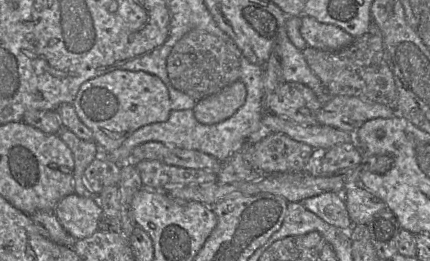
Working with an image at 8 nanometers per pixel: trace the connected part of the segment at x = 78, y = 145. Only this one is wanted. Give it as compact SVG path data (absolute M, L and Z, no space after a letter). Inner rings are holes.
M62 126L57 133L67 146L71 149L74 157L73 181L75 194L82 197L95 198L97 195L93 194L86 183L84 182L84 171L89 164L101 154L101 149L97 143L80 139L69 129Z

